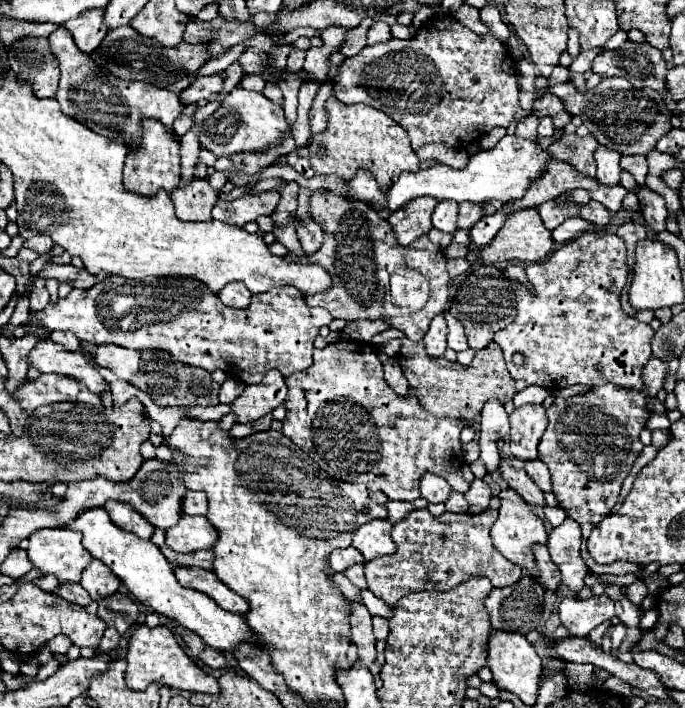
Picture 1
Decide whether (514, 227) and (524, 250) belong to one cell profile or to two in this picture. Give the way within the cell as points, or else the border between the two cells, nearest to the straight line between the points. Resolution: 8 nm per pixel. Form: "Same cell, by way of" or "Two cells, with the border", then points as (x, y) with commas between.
Same cell, by way of (514, 239)

